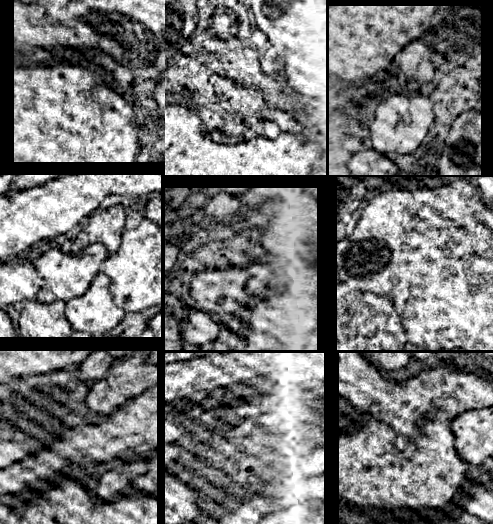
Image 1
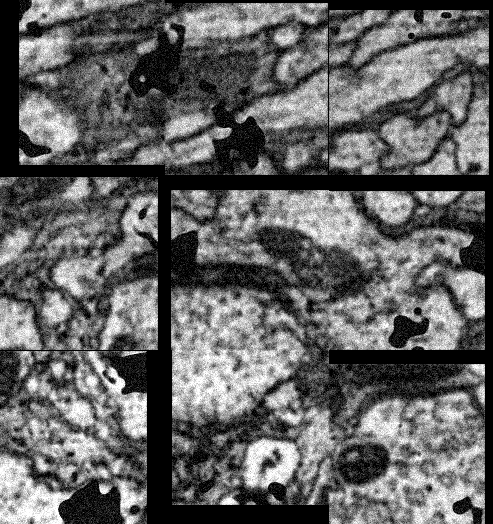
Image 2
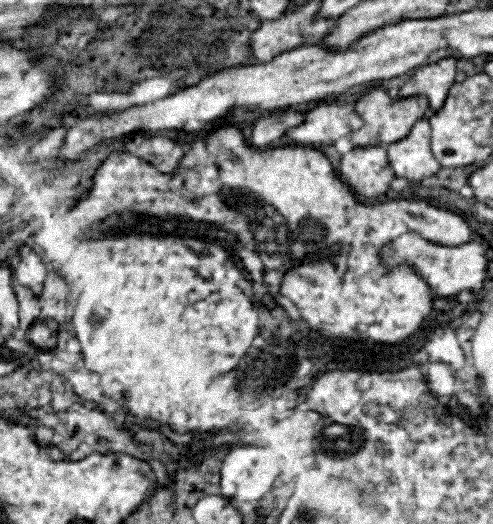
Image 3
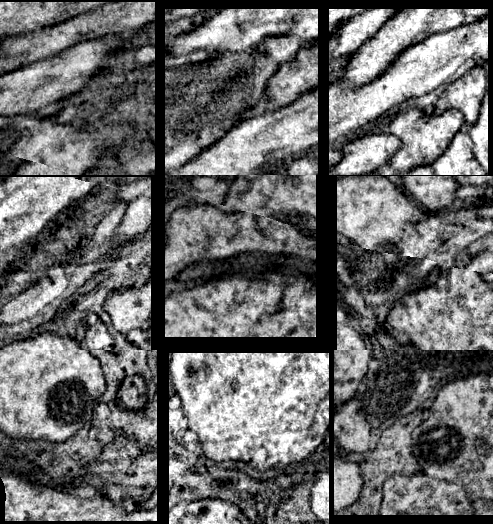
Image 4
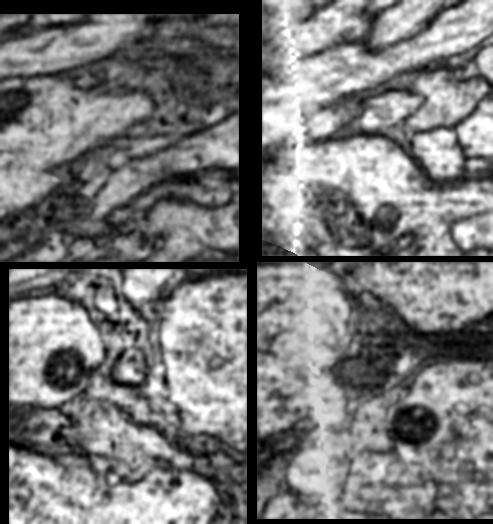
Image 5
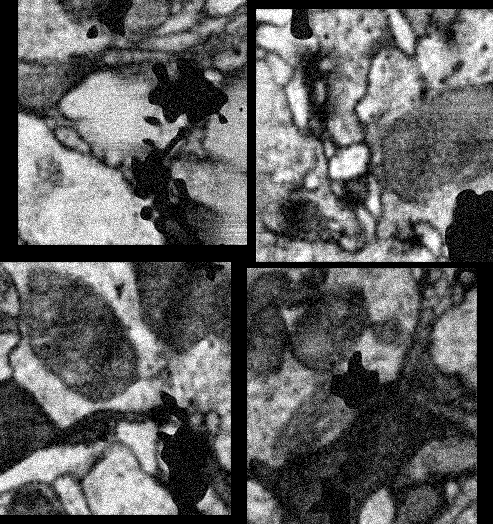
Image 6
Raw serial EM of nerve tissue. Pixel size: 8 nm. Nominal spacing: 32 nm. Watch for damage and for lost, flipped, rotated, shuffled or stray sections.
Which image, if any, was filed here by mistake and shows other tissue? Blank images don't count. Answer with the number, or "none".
6

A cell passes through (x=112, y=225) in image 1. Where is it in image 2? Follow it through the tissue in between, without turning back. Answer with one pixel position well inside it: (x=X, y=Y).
(x=454, y=96)

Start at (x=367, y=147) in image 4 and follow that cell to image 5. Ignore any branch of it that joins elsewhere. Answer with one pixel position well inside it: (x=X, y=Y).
(x=382, y=112)

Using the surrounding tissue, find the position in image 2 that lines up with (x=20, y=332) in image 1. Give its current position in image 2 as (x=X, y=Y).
(x=362, y=204)

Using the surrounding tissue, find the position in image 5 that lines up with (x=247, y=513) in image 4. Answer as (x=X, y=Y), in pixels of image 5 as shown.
(x=219, y=490)

